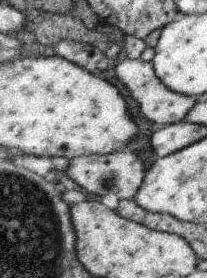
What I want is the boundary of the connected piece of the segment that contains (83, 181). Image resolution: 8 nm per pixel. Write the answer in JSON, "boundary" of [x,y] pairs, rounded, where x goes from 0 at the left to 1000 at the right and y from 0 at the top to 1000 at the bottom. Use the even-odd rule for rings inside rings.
{"boundary":[[[604,540],[556,543],[551,550],[449,561],[401,561],[401,568],[333,572],[343,590],[324,604],[324,629],[391,676],[420,691],[493,709],[517,694],[546,694],[575,723],[585,716],[643,716],[657,683],[686,658],[696,637],[696,604],[681,572],[633,547]]]}

